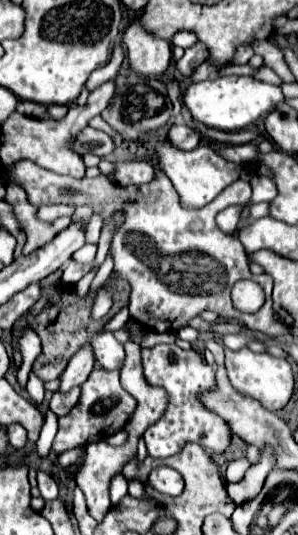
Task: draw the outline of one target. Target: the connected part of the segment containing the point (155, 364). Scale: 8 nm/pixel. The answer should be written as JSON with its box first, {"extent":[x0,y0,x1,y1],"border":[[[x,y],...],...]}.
{"extent":[143,344,231,458],"border":[[[157,344],[155,348],[143,348],[143,368],[145,380],[151,386],[161,386],[167,392],[167,408],[163,416],[147,428],[143,434],[147,454],[151,458],[169,458],[181,452],[185,444],[195,442],[207,450],[223,454],[231,446],[231,428],[209,408],[203,408],[199,396],[217,386],[215,368],[205,362],[205,358],[195,350],[183,350],[177,344]]]}

